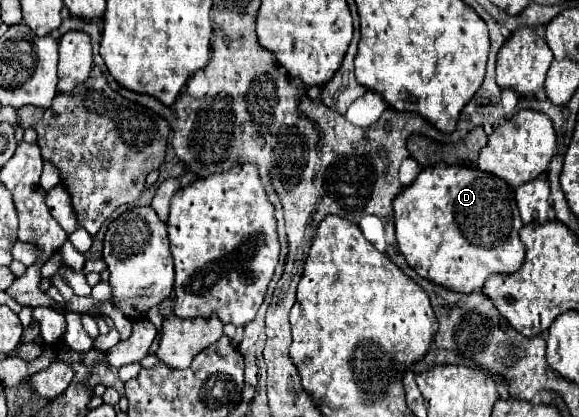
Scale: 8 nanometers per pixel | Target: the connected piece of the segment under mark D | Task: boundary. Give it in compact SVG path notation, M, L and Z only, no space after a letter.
M437 165L419 173L413 185L405 187L393 201L395 207L395 235L401 255L417 275L429 279L455 293L473 293L483 287L491 275L511 275L521 269L525 247L519 241L523 221L513 199L513 191L499 177L459 165Z

